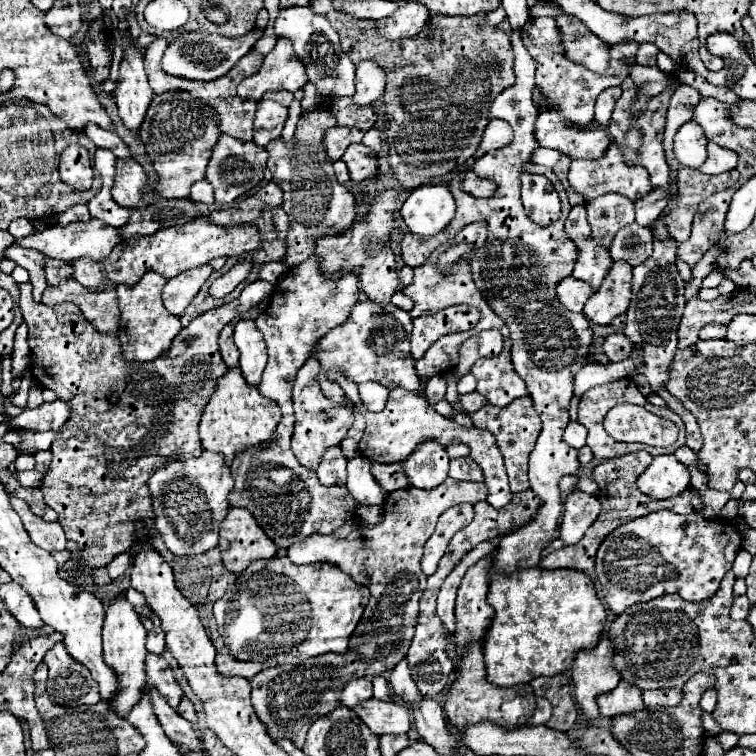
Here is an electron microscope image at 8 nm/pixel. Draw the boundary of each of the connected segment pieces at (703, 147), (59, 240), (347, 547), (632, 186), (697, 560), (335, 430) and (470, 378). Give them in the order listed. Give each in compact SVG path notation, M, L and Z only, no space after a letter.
M687 122L681 126L675 138L675 156L683 166L699 168L707 158L707 138L697 122Z
M91 218L89 222L75 222L75 224L69 224L65 228L51 226L45 232L35 232L35 234L29 234L27 238L19 238L19 240L15 240L15 244L23 246L23 248L35 248L35 250L39 250L39 252L43 252L43 254L47 254L51 258L59 258L59 260L65 260L65 262L77 260L81 256L89 256L89 258L101 262L103 258L107 258L111 254L111 250L121 240L123 238L121 238L117 228L111 228L105 222Z
M447 478L439 488L433 490L409 486L387 496L387 502L383 506L385 520L377 528L357 524L351 536L345 540L337 540L333 534L313 534L311 538L297 542L287 550L287 556L297 566L327 562L341 568L357 584L365 584L371 590L371 598L345 654L323 654L307 658L301 664L265 668L251 680L251 700L255 712L267 726L267 732L273 740L291 738L295 746L303 748L305 734L311 722L315 722L315 718L323 718L323 714L329 714L339 706L339 694L349 680L361 676L375 678L379 674L391 672L395 664L407 656L411 638L415 634L419 598L425 590L427 580L419 566L423 546L435 532L437 518L447 508L459 502L479 502L485 498L487 486L483 482L461 482Z
M615 142L611 144L611 148L607 148L607 154L603 154L603 158L597 158L595 162L573 160L571 170L569 170L569 184L573 186L575 192L579 192L587 200L597 198L597 196L607 194L607 192L615 192L615 194L627 196L631 202L635 202L635 200L647 196L653 190L647 170L643 166L625 164L623 152L621 152L619 146L615 146Z
M659 510L609 534L597 550L595 574L609 608L619 616L625 608L663 594L677 592L687 602L711 598L739 550L741 536L737 530L733 532L733 522L709 522L701 514L679 516L671 510Z
M309 358L295 380L293 386L293 408L295 408L295 432L291 438L291 450L295 452L297 460L309 468L309 470L317 470L323 454L333 448L339 446L347 434L347 430L353 424L353 404L341 406L341 408L333 408L331 402L327 402L327 398L323 396L321 388L319 388L319 362L315 358Z
M467 374L459 380L457 384L457 392L463 396L463 394L469 394L469 392L475 392L477 390L477 382L475 382L475 376L473 374Z

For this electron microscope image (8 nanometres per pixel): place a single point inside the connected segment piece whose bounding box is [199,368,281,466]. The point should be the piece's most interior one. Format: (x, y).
(237, 418)

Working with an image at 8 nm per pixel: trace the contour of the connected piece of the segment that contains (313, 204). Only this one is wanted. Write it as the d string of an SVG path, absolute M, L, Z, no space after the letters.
M321 104L325 110L313 110L309 116L301 116L297 122L295 136L291 140L277 138L269 142L269 170L273 174L273 182L277 182L283 190L283 208L289 216L289 232L287 232L287 266L299 266L307 260L315 248L315 240L323 236L341 234L355 222L355 196L337 182L333 172L333 160L327 156L323 146L323 132L337 126L335 116L329 110L329 104Z

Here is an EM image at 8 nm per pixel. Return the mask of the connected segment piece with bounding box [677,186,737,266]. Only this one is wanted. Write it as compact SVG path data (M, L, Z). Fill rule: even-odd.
M727 188L723 192L717 192L713 196L709 196L707 200L703 200L697 208L695 220L693 220L693 232L691 238L683 244L679 244L677 254L683 262L687 262L689 266L695 266L703 254L721 238L721 230L723 230L723 220L725 220L725 212L729 208L731 196L735 188Z

